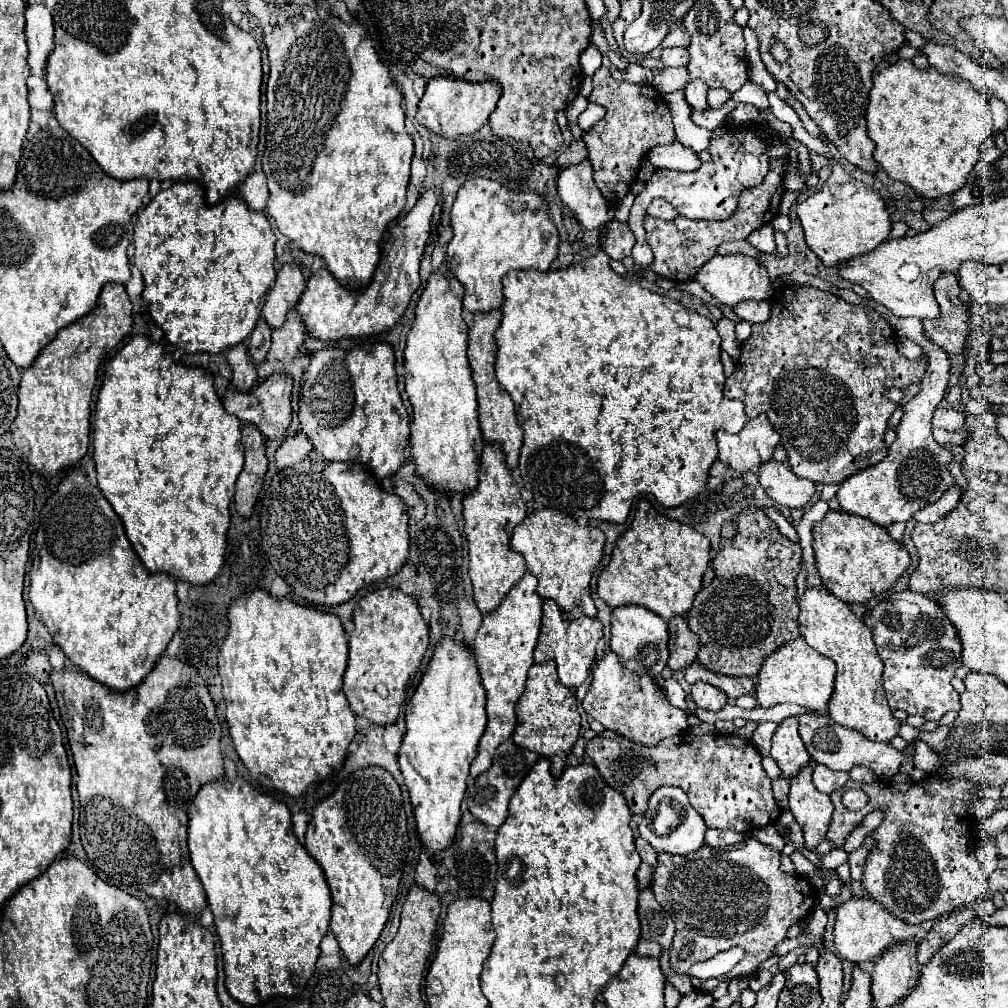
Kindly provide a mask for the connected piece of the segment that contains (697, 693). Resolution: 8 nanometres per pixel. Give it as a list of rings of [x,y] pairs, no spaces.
[[[698,681],[691,685],[692,701],[700,707],[700,709],[708,709],[708,711],[720,711],[726,705],[726,693],[720,691],[714,685]]]

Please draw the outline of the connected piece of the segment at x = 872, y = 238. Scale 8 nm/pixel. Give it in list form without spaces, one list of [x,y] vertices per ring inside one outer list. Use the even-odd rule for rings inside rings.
[[[830,179],[820,191],[802,201],[796,211],[806,235],[806,245],[826,267],[836,267],[856,255],[874,251],[888,239],[892,229],[884,199],[864,183],[836,183]]]

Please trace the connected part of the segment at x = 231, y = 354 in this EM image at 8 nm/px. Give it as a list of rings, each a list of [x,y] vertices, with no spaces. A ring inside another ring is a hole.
[[[240,343],[230,347],[228,351],[228,363],[232,367],[232,385],[240,391],[244,389],[252,389],[256,385],[256,365],[254,361],[248,357],[248,345]]]

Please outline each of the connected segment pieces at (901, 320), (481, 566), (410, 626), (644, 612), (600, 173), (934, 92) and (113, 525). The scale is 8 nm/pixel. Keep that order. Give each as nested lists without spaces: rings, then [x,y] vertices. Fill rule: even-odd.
[[[818,279],[814,281],[814,287],[822,289],[822,291],[832,291],[836,297],[848,301],[848,303],[854,303],[854,305],[868,305],[868,307],[876,307],[876,311],[904,337],[910,337],[912,341],[916,341],[924,353],[928,355],[928,371],[922,379],[922,385],[920,385],[920,391],[918,395],[906,403],[904,407],[904,415],[902,415],[902,421],[900,425],[896,427],[896,441],[892,443],[890,447],[890,453],[874,467],[868,467],[852,477],[848,477],[836,497],[840,501],[840,507],[848,513],[854,513],[854,515],[862,515],[862,517],[868,517],[872,519],[876,525],[882,525],[882,527],[888,527],[896,521],[908,521],[914,513],[918,513],[920,509],[924,509],[926,505],[930,503],[936,503],[952,485],[956,485],[948,465],[954,461],[954,453],[936,443],[936,439],[932,437],[932,415],[936,411],[936,407],[940,405],[944,393],[946,393],[946,387],[948,387],[948,377],[950,377],[950,357],[948,353],[938,347],[936,343],[928,341],[922,333],[922,325],[916,317],[896,317],[892,313],[886,311],[884,305],[876,303],[874,299],[862,299],[858,297],[852,289],[840,289],[840,287],[834,287],[830,285],[828,281],[824,279]]]
[[[486,443],[486,447],[482,449],[478,485],[464,495],[462,507],[464,533],[470,551],[468,575],[474,587],[476,607],[486,615],[500,605],[508,589],[512,589],[526,573],[524,557],[510,549],[512,529],[526,517],[526,505],[498,443]]]
[[[380,587],[366,593],[354,607],[354,625],[356,629],[350,635],[348,669],[344,675],[344,695],[348,699],[348,705],[356,715],[366,717],[376,725],[396,723],[402,701],[406,697],[406,683],[414,677],[428,649],[428,625],[418,611],[416,599],[404,595],[396,587]]]
[[[622,605],[612,611],[610,649],[620,657],[622,665],[640,675],[658,677],[668,659],[668,623],[640,605]]]
[[[600,67],[592,79],[594,89],[588,99],[602,105],[606,115],[582,137],[588,147],[588,159],[594,167],[594,181],[598,189],[608,201],[614,201],[616,191],[616,201],[620,201],[630,191],[642,157],[656,145],[672,145],[676,141],[672,117],[666,101],[652,85],[614,81],[606,67]]]
[[[900,59],[898,63],[874,73],[870,101],[866,109],[868,137],[876,143],[874,159],[888,173],[888,177],[910,185],[922,197],[944,197],[956,193],[974,163],[980,159],[982,143],[992,135],[992,113],[988,99],[966,81],[944,75],[934,67],[916,69],[912,61]]]
[[[70,469],[62,477],[46,505],[44,495],[36,492],[33,524],[36,529],[32,538],[34,549],[28,595],[34,609],[40,613],[40,619],[50,629],[54,643],[62,647],[72,665],[106,687],[126,691],[138,685],[154,667],[154,661],[162,655],[178,629],[180,613],[176,607],[176,579],[168,573],[150,573],[142,565],[126,539],[120,517],[102,491],[92,485],[80,469]]]

